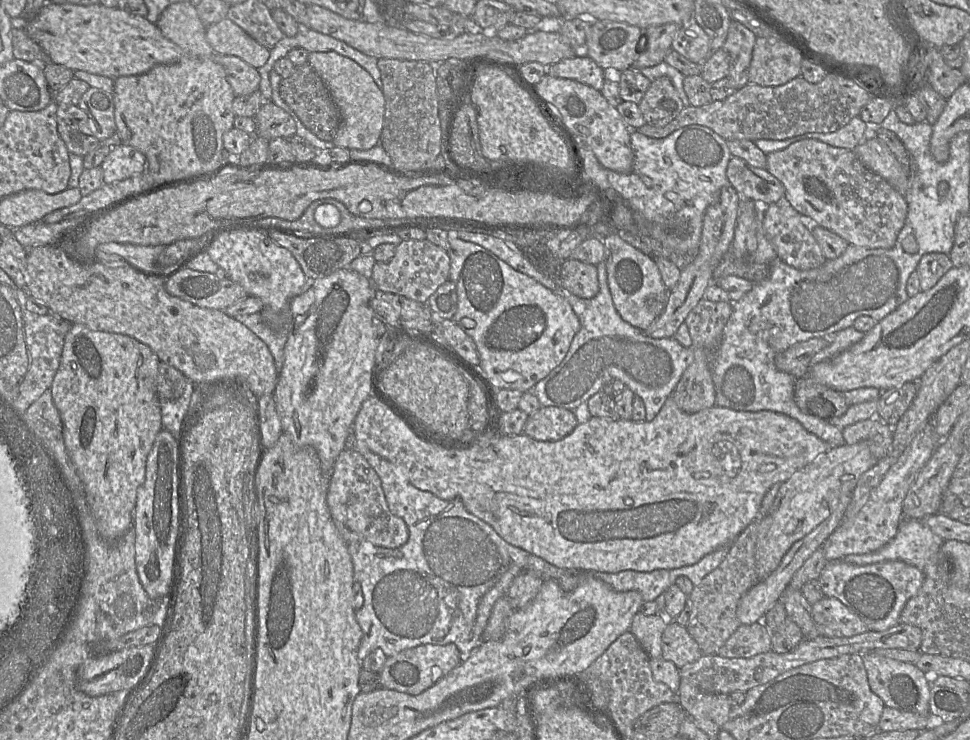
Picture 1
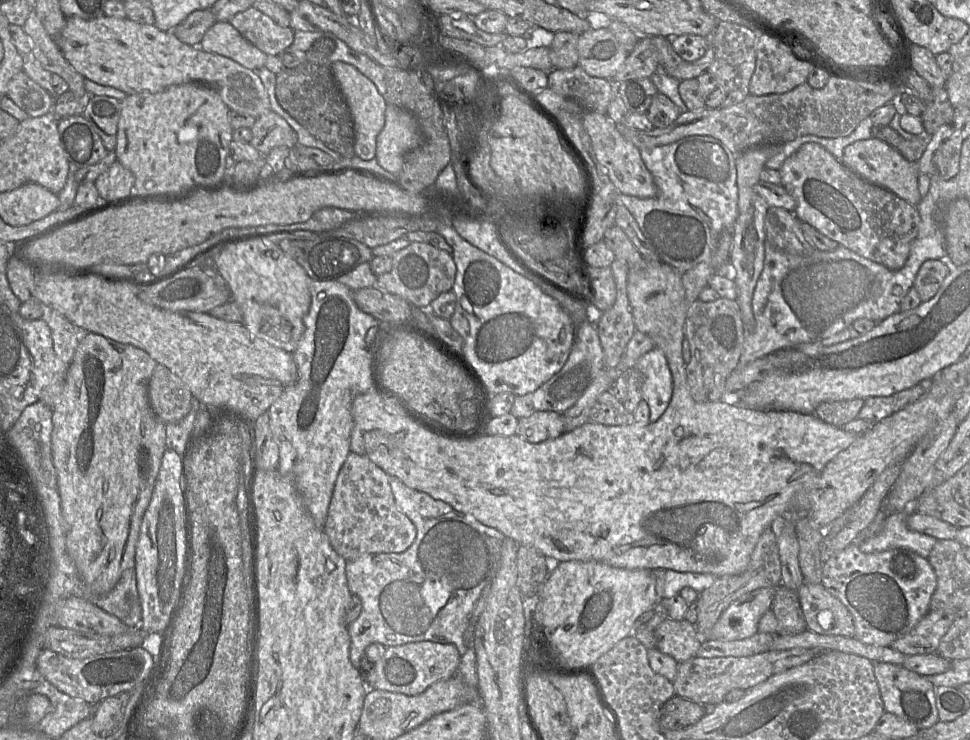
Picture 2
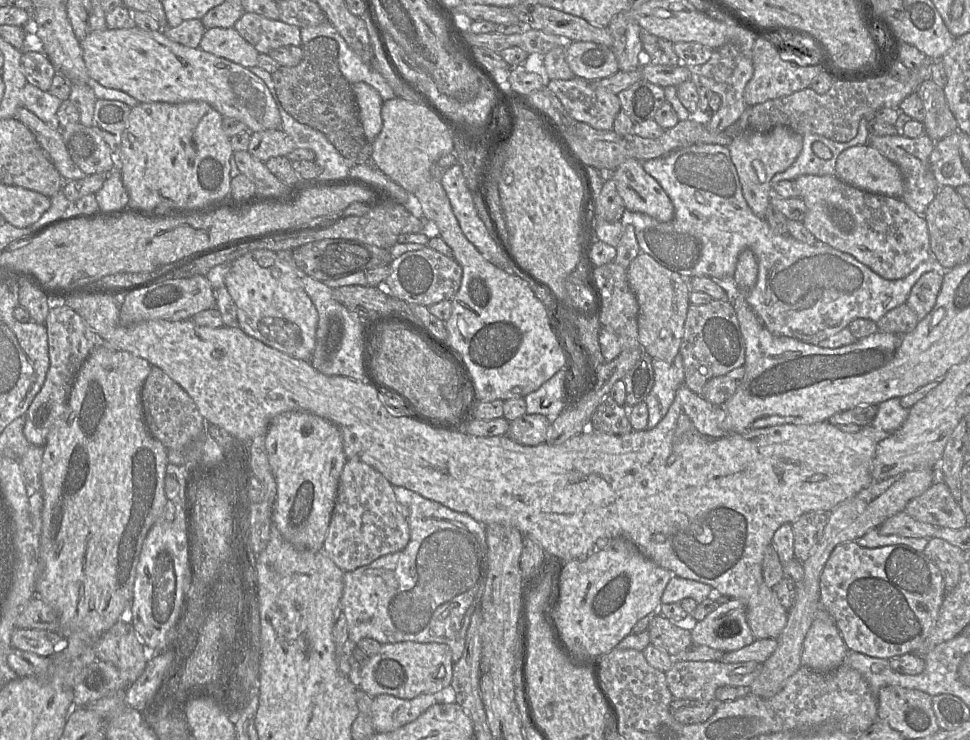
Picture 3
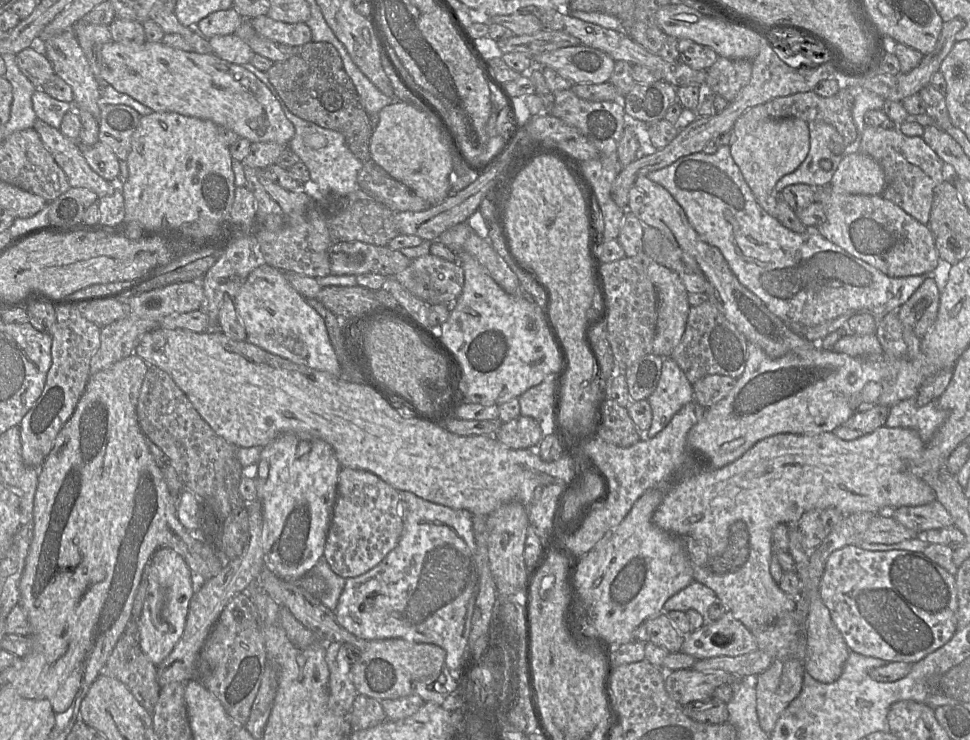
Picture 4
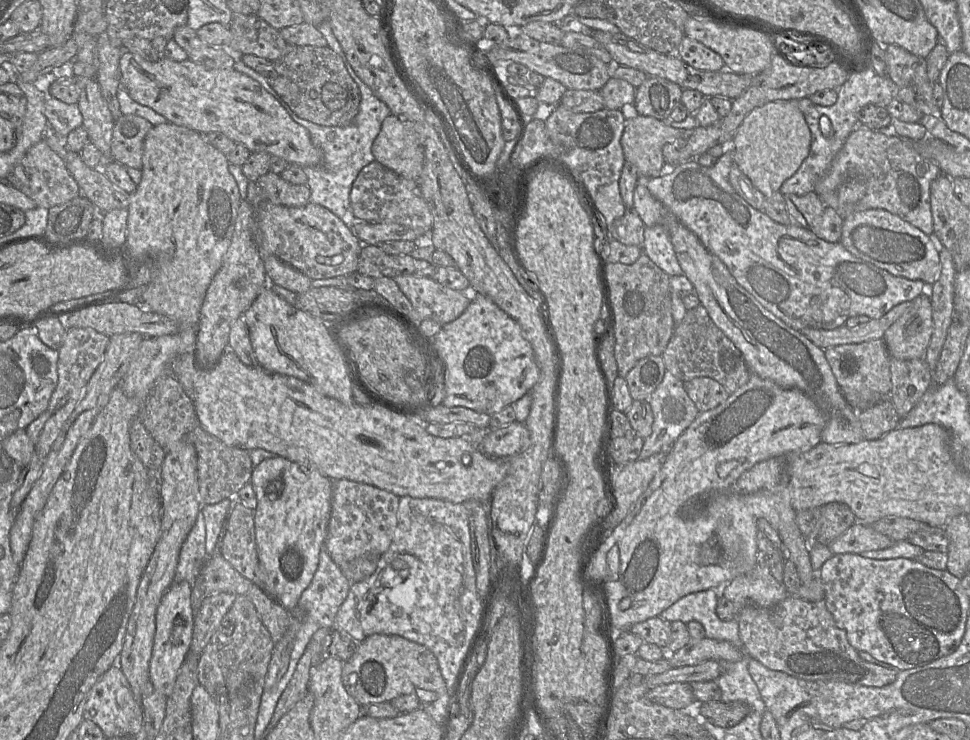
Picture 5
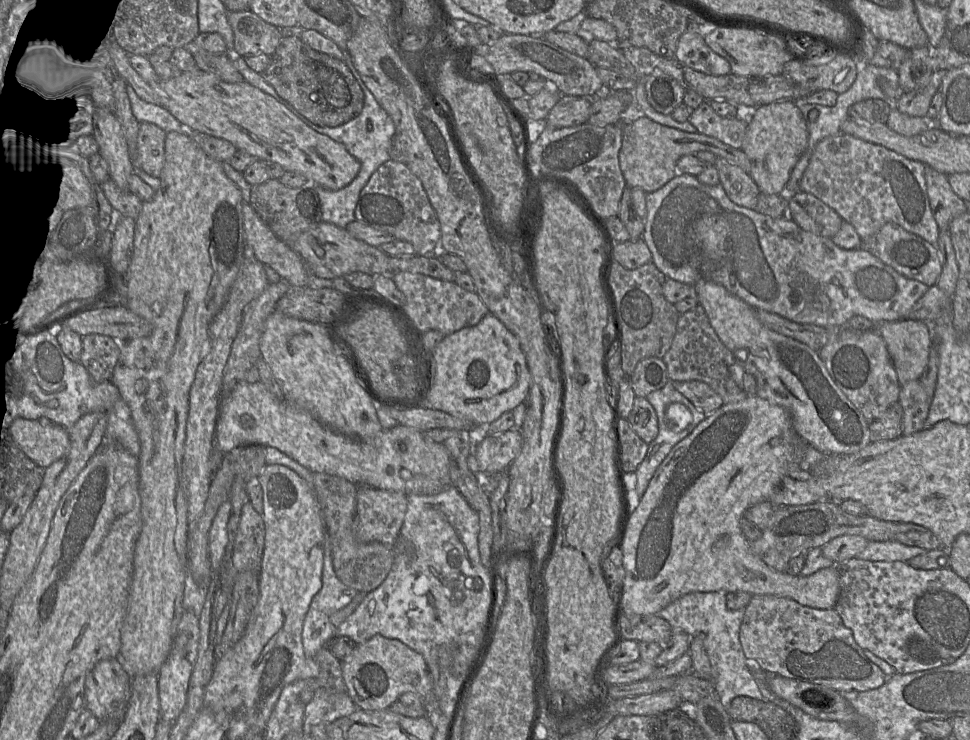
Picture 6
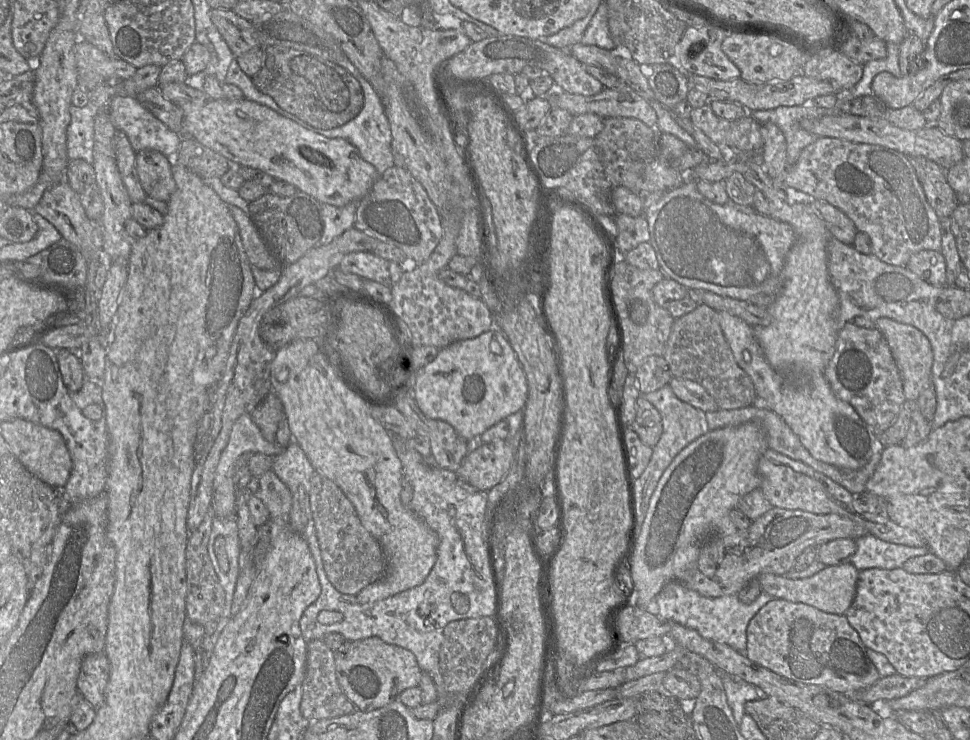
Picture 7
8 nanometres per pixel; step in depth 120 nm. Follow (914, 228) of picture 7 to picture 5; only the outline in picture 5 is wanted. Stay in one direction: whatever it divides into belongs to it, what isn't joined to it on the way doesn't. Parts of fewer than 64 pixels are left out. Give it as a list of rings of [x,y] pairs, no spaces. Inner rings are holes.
[[[858,124],[834,157],[829,171],[817,181],[814,192],[826,207],[835,209],[843,219],[858,211],[884,209],[931,236],[930,186],[941,174],[939,166],[922,157],[910,139]],[[847,180],[861,180],[866,186],[863,198],[853,205],[839,204],[838,188]]]

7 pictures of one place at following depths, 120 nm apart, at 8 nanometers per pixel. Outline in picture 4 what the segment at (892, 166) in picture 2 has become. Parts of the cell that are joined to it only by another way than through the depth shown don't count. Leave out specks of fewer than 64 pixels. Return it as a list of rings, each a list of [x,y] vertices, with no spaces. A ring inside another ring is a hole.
[[[861,151],[846,155],[831,180],[835,192],[860,195],[881,195],[886,186],[881,165]]]

